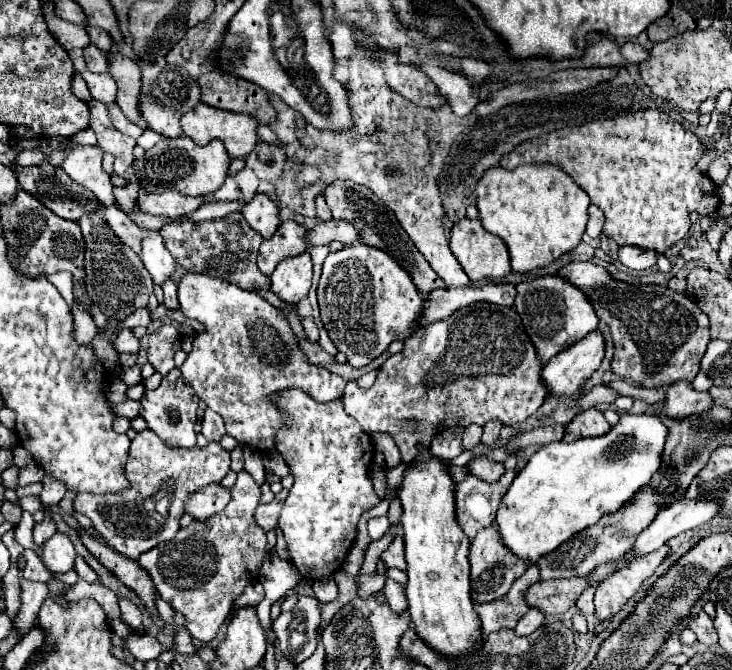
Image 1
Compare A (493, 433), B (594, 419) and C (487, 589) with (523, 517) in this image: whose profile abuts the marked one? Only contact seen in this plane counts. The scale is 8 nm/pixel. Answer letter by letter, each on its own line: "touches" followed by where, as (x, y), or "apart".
A: apart
B: touches (587, 436)
C: touches (508, 547)

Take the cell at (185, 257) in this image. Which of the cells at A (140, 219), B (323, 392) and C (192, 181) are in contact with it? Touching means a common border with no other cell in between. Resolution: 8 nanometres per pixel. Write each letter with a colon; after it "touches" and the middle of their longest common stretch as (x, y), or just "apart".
A: touches (165, 224)
B: touches (222, 279)
C: apart

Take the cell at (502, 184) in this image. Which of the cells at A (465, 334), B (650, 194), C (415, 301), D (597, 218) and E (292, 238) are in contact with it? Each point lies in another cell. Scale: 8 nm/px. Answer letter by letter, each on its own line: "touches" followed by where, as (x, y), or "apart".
A: apart
B: touches (557, 167)
C: apart
D: touches (588, 217)
E: apart

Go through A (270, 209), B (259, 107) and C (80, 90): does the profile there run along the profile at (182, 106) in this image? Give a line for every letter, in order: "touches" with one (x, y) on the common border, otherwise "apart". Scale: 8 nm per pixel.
A: apart
B: touches (199, 89)
C: apart

